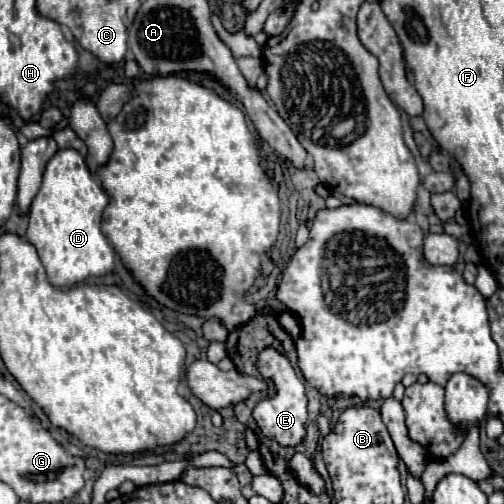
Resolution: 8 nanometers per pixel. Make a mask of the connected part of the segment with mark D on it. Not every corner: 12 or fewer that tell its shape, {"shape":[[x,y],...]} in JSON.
{"shape":[[79,151],[49,159],[27,241],[51,285],[113,269],[111,197]]}

